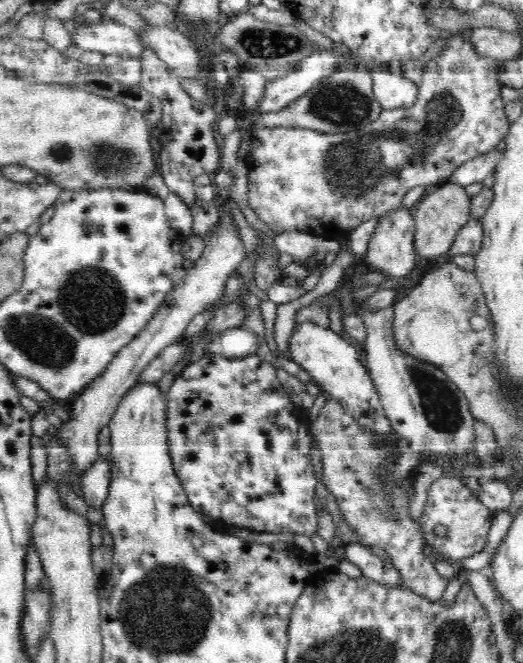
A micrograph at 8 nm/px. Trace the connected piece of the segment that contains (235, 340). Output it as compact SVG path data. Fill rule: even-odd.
M240 326L216 334L210 340L205 352L219 354L226 358L244 357L256 353L258 347L258 335Z

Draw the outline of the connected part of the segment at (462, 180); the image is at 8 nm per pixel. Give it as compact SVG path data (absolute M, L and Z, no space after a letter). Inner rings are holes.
M497 148L488 154L480 154L468 162L464 162L445 180L456 186L466 188L476 182L490 182L495 166L501 161L503 152Z

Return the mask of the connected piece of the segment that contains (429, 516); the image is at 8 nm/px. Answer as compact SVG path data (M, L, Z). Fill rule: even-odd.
M442 476L432 482L427 492L427 501L421 516L421 526L426 544L444 554L445 560L456 562L461 558L474 556L482 552L488 540L488 532L492 526L492 519L495 517L490 509L476 497L475 490L480 486L478 479L469 478L474 485L465 484L465 478L455 478L452 476ZM436 526L446 526L444 536L436 536L434 528Z

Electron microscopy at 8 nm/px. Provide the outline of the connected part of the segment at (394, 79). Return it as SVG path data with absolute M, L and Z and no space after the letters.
M371 70L372 90L376 101L386 110L404 108L412 104L418 96L419 85L407 78L403 73L390 70Z

